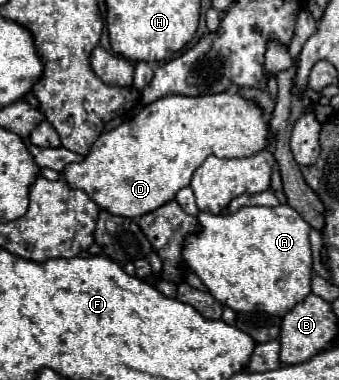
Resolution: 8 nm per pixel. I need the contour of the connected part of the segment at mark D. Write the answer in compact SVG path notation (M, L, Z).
M219 93L219 95L203 95L203 97L185 97L185 95L167 95L151 105L145 105L141 113L137 113L131 121L121 123L119 127L101 133L101 137L93 143L93 149L85 155L83 161L71 163L63 169L61 179L71 189L83 189L91 201L99 205L99 209L119 215L119 217L141 217L149 211L159 209L167 201L175 199L181 187L191 183L193 171L209 157L235 159L249 157L271 141L269 125L263 119L261 109L243 99L241 95Z

